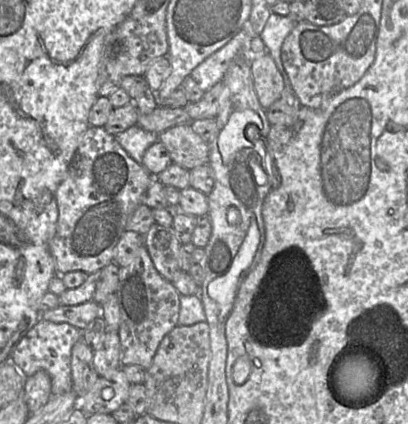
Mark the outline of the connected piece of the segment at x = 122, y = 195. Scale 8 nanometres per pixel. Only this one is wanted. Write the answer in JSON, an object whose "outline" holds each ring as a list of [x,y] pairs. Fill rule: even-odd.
{"outline":[[[90,125],[56,190],[58,220],[49,250],[57,274],[70,271],[97,273],[113,262],[118,241],[126,231],[127,219],[142,203],[142,197],[154,178],[104,127]]]}

